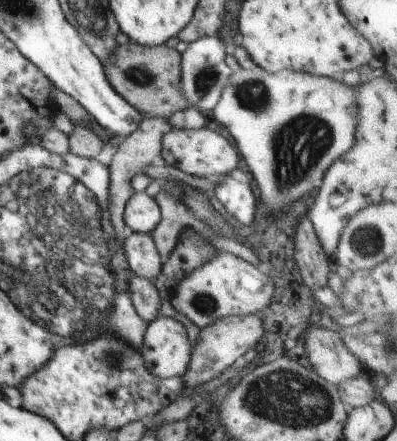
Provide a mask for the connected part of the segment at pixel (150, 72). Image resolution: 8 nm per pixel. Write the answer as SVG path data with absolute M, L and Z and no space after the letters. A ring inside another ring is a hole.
M132 41L119 45L112 59L103 65L115 91L136 107L143 118L168 119L176 111L193 106L181 90L181 60L182 54L166 44L151 47Z

